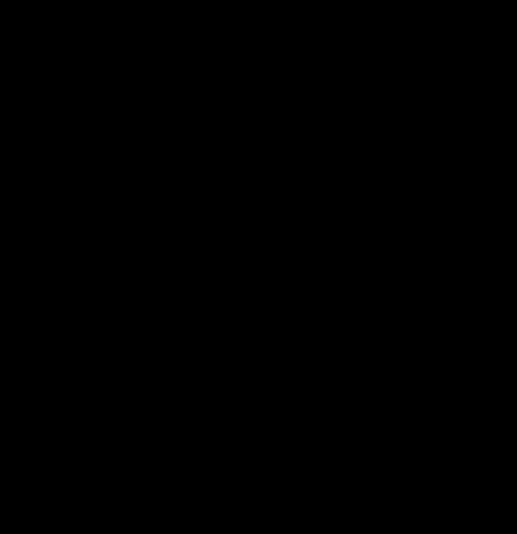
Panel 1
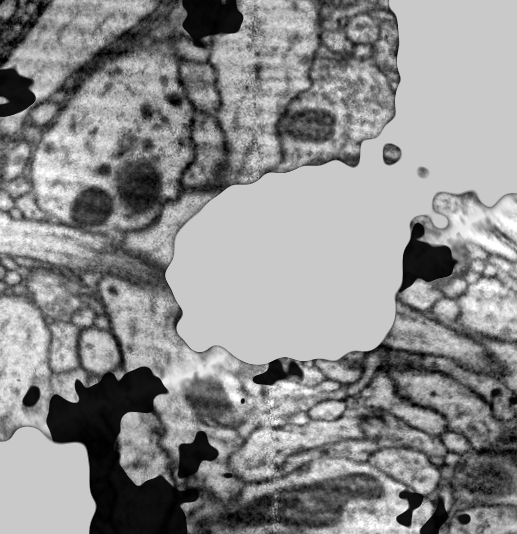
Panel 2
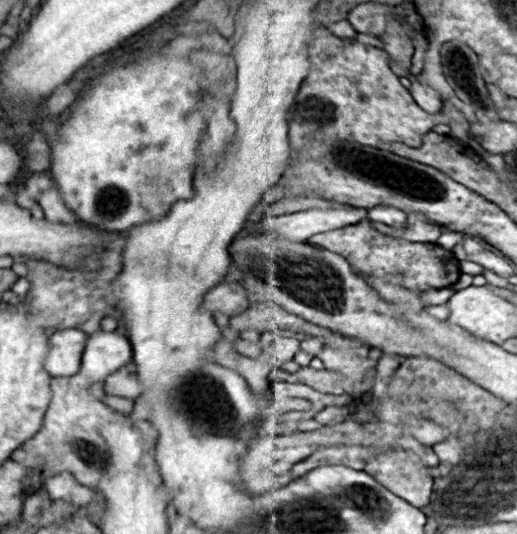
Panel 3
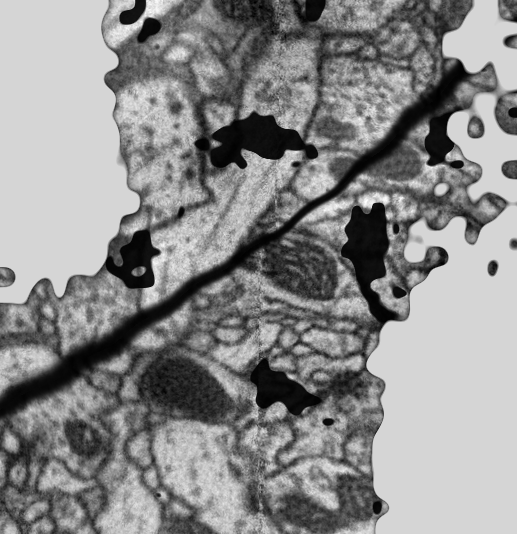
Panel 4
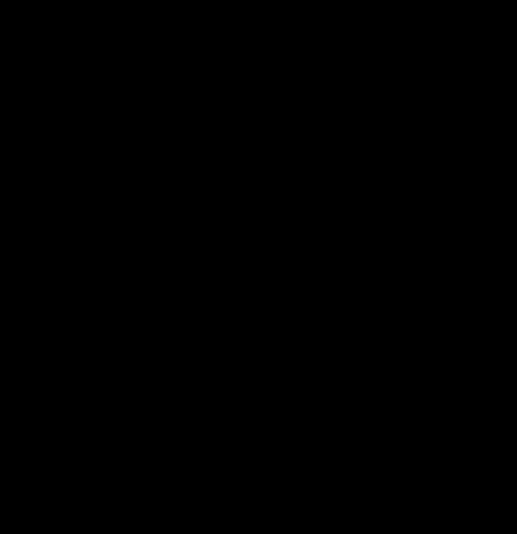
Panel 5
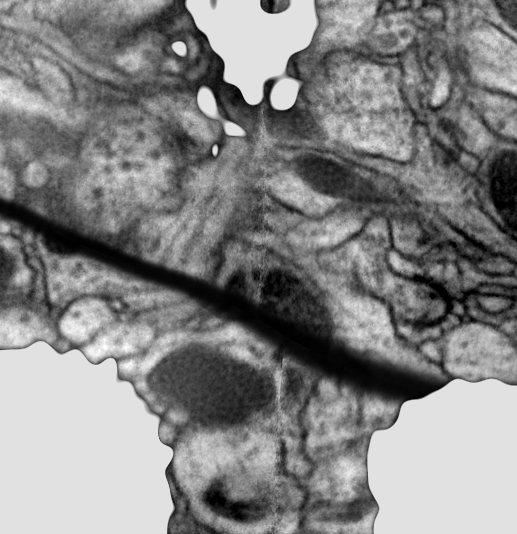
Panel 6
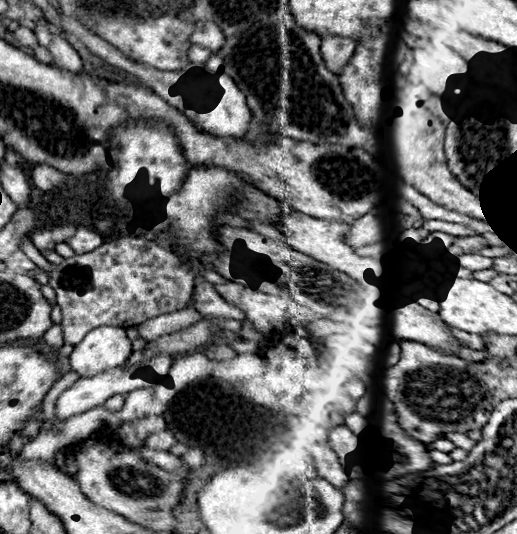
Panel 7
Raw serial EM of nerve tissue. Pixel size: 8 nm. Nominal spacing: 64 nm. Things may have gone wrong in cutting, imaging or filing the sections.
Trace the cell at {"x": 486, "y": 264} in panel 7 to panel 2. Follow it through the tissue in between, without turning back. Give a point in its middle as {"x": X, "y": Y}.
{"x": 488, "y": 241}

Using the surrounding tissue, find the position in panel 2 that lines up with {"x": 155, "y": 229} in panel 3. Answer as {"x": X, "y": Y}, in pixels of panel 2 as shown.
{"x": 141, "y": 233}

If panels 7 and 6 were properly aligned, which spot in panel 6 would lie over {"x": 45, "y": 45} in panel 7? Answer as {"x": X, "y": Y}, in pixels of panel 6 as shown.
{"x": 37, "y": 68}

